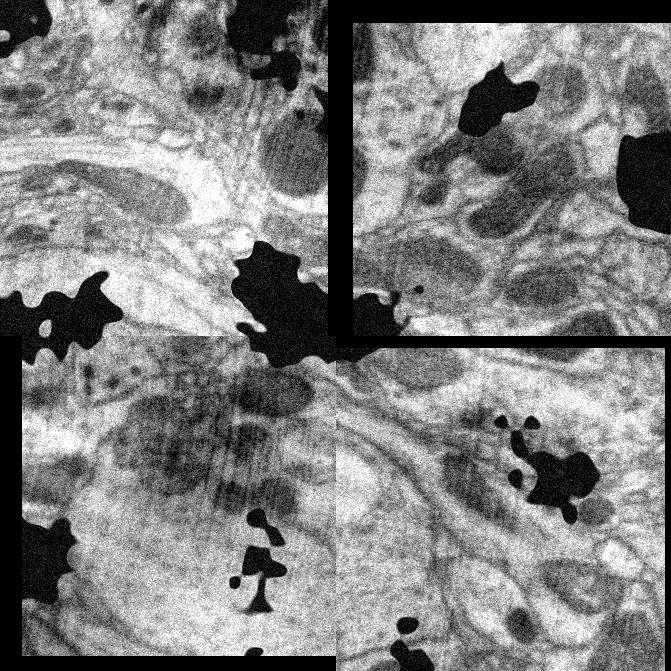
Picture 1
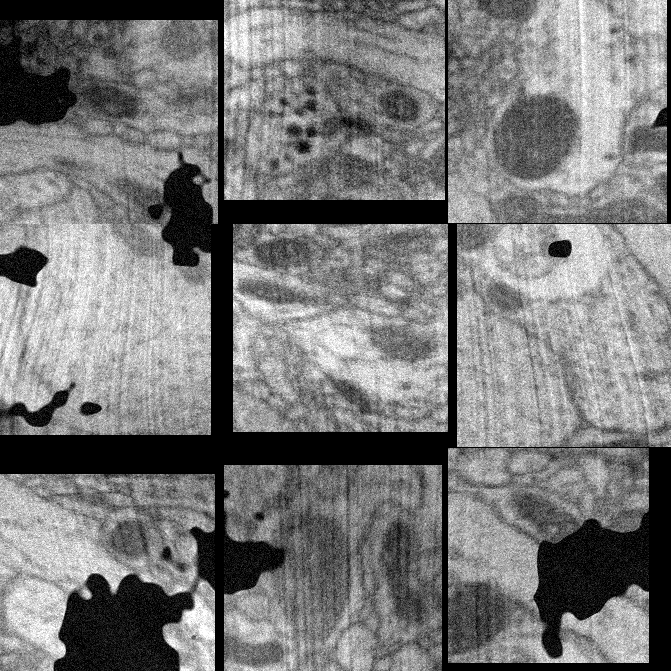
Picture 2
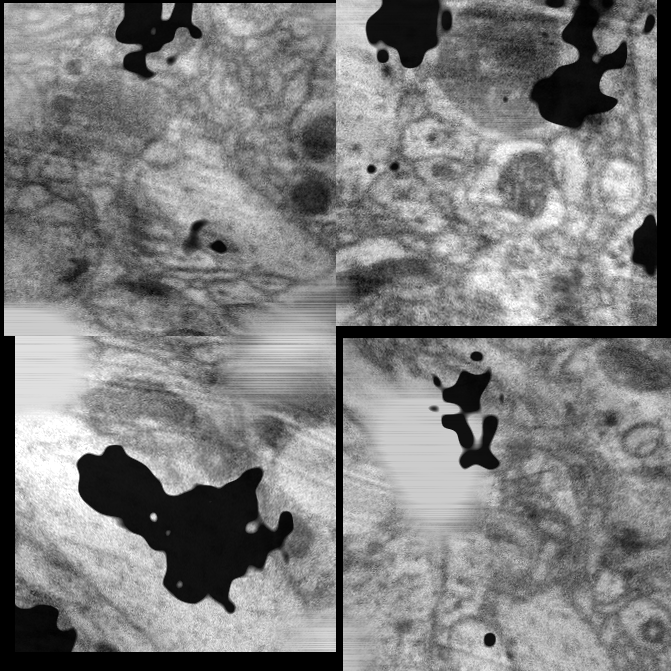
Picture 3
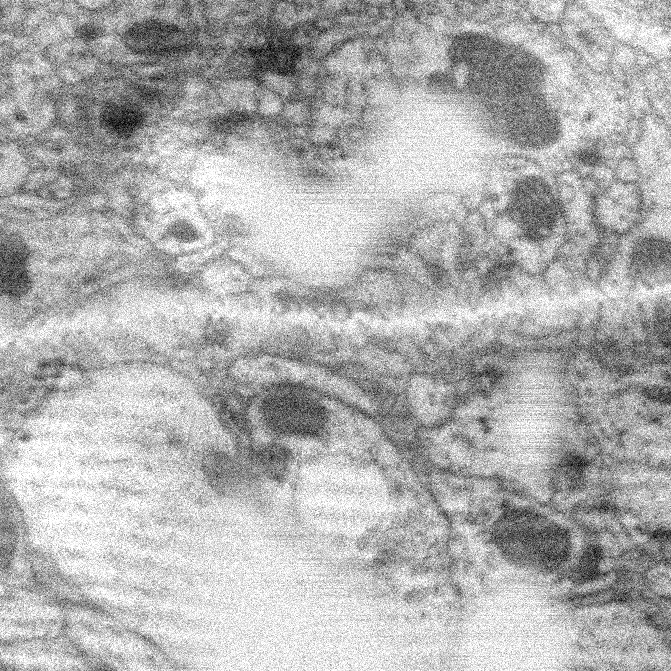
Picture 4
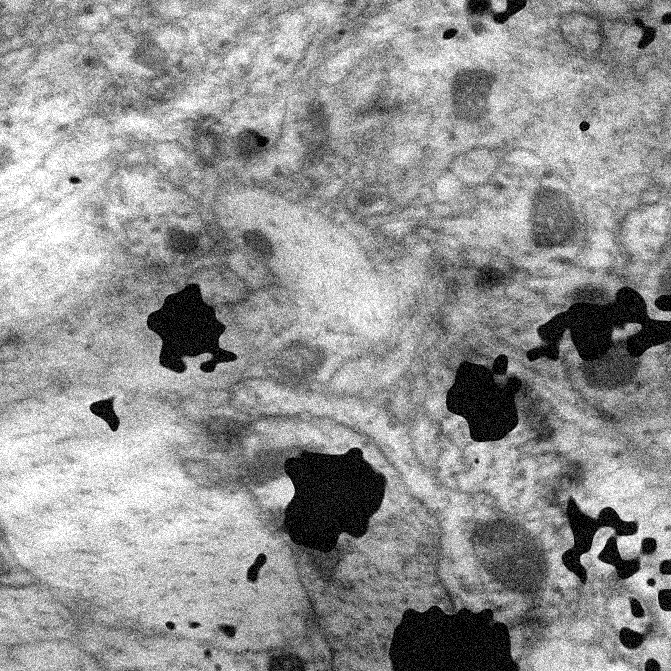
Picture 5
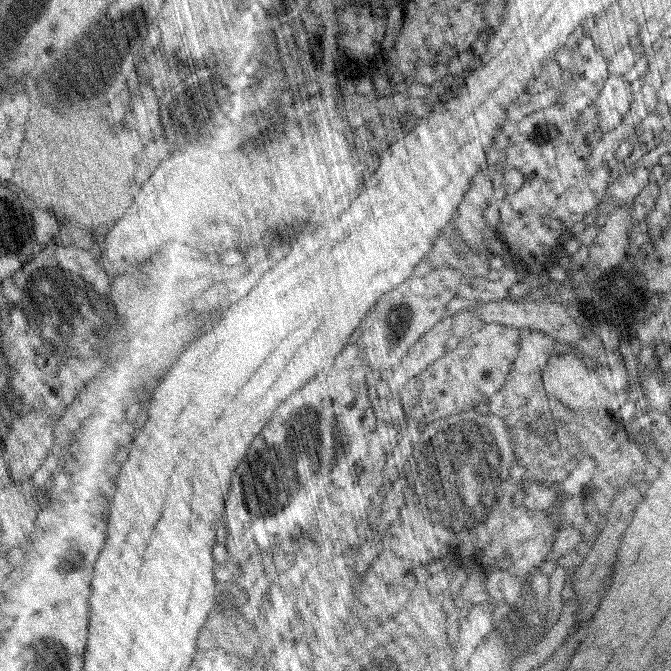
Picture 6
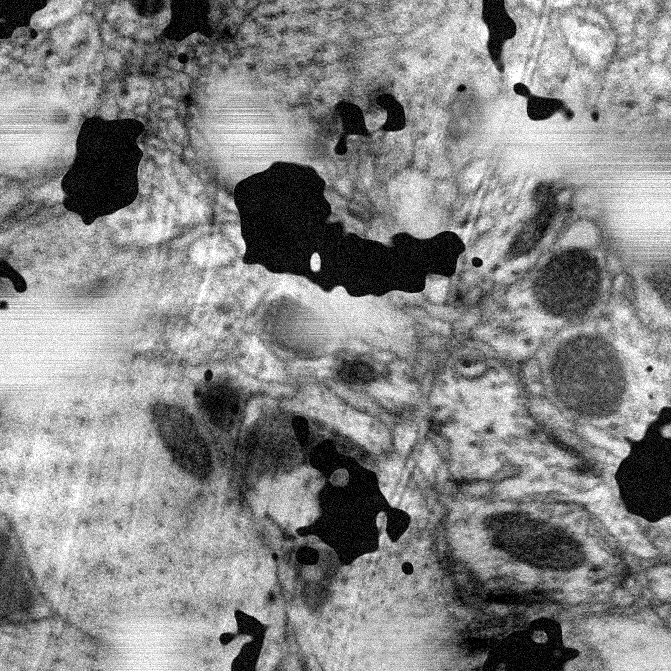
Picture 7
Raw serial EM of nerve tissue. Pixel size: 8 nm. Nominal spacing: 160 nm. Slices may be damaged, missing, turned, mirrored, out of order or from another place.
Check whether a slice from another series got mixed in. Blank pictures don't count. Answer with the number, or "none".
6

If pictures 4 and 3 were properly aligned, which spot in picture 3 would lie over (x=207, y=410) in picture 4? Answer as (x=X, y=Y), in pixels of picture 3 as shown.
(x=194, y=386)

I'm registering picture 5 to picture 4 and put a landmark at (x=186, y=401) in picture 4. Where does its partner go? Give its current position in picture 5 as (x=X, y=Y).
(x=165, y=424)

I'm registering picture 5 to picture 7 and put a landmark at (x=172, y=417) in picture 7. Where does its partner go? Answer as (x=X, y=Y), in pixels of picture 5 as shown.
(x=167, y=446)

